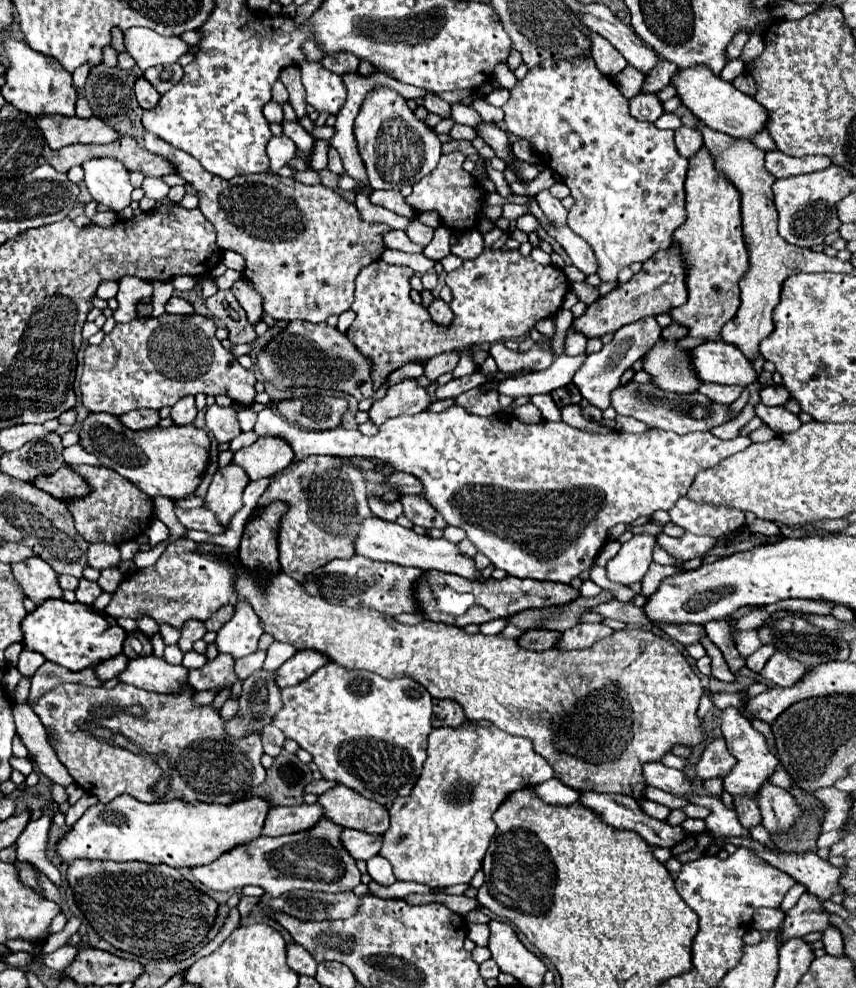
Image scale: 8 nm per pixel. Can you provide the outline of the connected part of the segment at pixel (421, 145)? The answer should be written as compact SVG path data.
M376 86L368 92L356 116L354 136L368 172L368 182L374 190L412 186L430 174L442 156L438 136L414 116L406 98L388 86Z

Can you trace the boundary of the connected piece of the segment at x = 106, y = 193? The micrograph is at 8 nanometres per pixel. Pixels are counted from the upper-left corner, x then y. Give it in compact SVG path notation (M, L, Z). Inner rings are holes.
M94 158L82 164L84 168L84 182L88 186L88 192L92 194L92 198L104 206L110 206L114 212L124 210L126 206L130 206L130 194L134 190L134 186L128 180L128 170L114 158Z

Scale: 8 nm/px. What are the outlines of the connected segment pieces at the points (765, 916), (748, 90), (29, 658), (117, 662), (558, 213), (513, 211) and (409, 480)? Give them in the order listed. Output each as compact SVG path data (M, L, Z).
M760 908L752 916L752 928L760 932L768 932L778 928L784 922L784 912L780 908Z
M740 74L740 76L736 76L732 84L734 84L740 92L744 92L744 94L750 94L750 96L756 94L756 84L754 84L754 80L752 80L748 74Z
M26 646L22 648L22 654L20 654L20 660L18 660L18 670L20 670L20 674L22 676L28 676L28 678L32 678L34 676L34 672L42 666L46 662L46 658L42 656L42 654L36 654L34 650L28 650Z
M124 654L120 656L114 656L102 664L96 666L96 674L100 680L110 680L110 678L116 678L116 674L120 674L124 670L124 666L128 666L128 658L124 658Z
M540 190L536 194L536 202L540 204L540 208L544 210L544 214L548 216L550 222L554 222L554 224L566 224L568 210L562 206L562 202L558 198L554 198L550 194L550 190Z
M504 204L502 206L502 218L506 218L506 220L516 220L526 212L528 210L524 206L518 206L518 204Z
M394 472L394 474L388 474L386 476L386 482L400 490L402 496L406 494L420 494L422 492L422 486L418 482L418 478L412 478L412 474L406 474L406 472Z

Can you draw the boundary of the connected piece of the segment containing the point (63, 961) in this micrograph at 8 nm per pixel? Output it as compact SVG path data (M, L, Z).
M62 946L50 954L40 954L40 956L34 956L34 960L38 960L40 964L52 968L52 970L58 970L62 972L64 968L70 966L70 962L74 960L76 956L76 948L74 946Z

